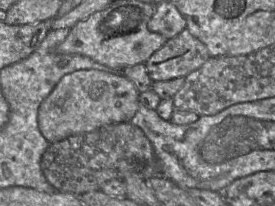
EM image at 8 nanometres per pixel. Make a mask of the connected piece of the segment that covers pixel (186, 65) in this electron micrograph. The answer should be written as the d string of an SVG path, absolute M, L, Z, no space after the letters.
M185 28L155 51L145 65L153 82L167 81L186 77L209 58L206 45Z

